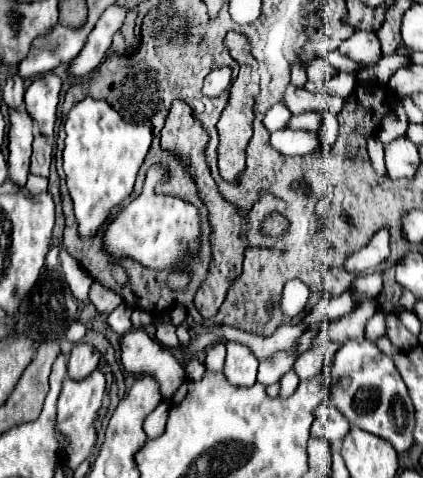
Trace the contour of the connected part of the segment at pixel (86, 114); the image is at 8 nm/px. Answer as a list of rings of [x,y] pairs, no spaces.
[[[86,97],[69,111],[65,131],[63,169],[67,187],[79,221],[79,233],[91,237],[99,225],[105,223],[109,211],[131,195],[153,135],[149,125],[127,123],[107,101],[95,101],[91,97]]]

